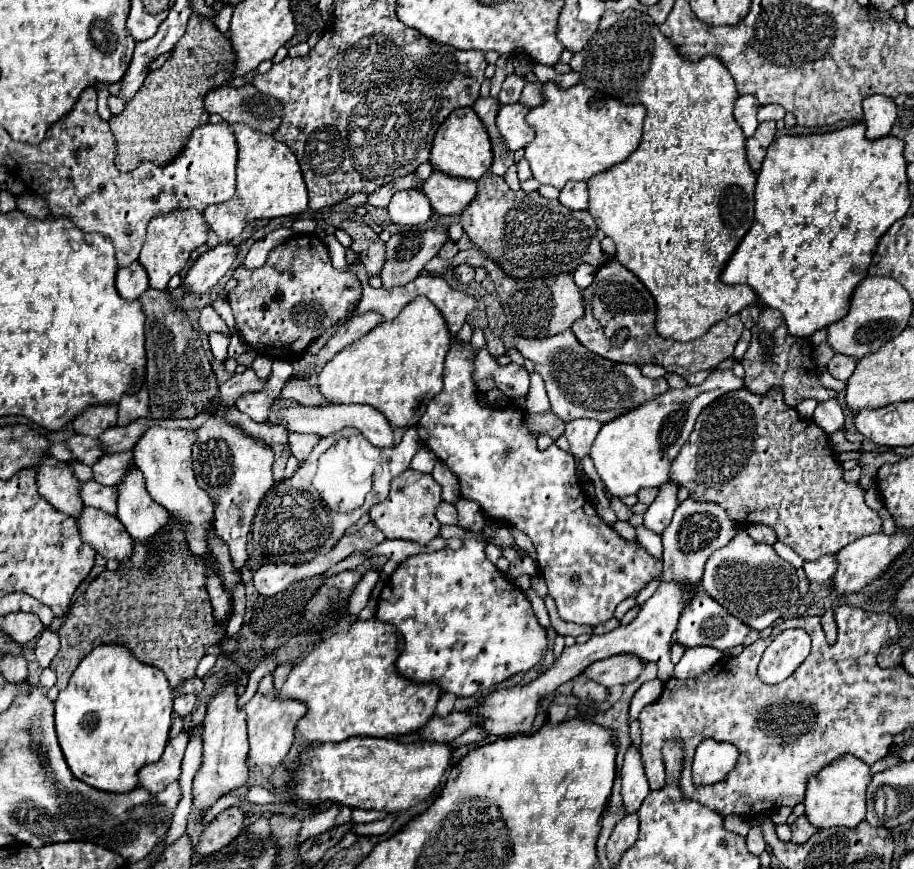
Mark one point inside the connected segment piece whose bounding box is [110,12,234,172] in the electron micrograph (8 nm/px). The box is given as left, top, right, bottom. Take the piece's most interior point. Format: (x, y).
(156, 124)

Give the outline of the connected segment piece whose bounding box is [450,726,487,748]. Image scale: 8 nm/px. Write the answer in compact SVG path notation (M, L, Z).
M473 726L465 731L457 738L450 741L453 748L457 748L469 743L476 743L482 741L487 736L486 732L479 726Z

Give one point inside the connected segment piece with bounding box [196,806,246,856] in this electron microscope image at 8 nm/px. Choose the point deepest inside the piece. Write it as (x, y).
(230, 823)

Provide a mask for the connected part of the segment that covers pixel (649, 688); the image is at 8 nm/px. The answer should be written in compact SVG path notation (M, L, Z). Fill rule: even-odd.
M656 678L656 680L650 680L650 682L644 682L644 684L640 686L640 690L638 690L638 692L634 694L634 698L632 698L632 704L630 704L630 720L634 720L646 704L656 702L656 698L658 698L660 692L662 692L662 688L664 688L664 682L658 680L658 678Z

